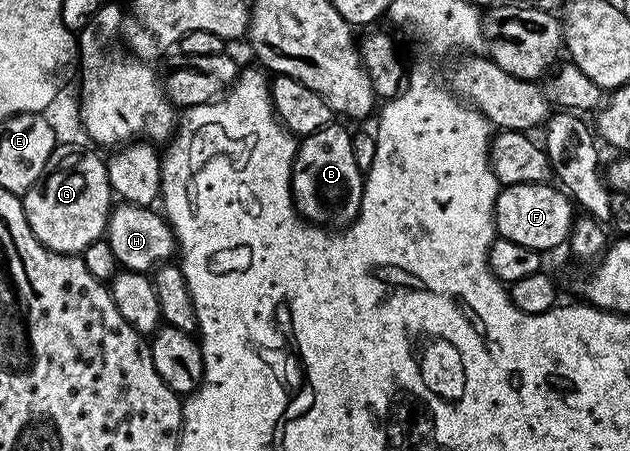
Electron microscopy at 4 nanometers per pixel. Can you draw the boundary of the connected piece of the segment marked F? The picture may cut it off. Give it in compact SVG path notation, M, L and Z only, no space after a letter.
M520 183L499 188L498 197L494 200L494 227L497 236L508 239L512 243L520 243L520 247L532 247L539 251L554 249L557 245L565 246L570 239L570 228L574 226L576 209L571 198L561 188L553 189L552 186L554 185L550 183L540 185Z

